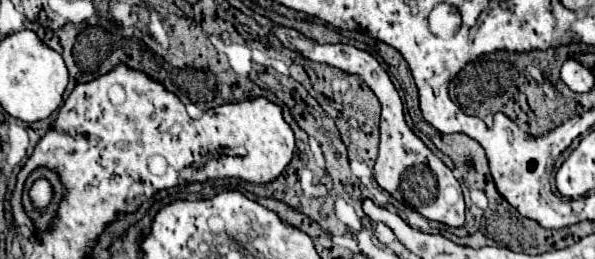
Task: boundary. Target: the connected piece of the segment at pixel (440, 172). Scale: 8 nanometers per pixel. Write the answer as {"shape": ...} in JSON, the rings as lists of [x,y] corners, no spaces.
{"shape":[[[272,23],[272,33],[280,39],[280,43],[284,47],[302,53],[310,61],[328,63],[350,75],[358,75],[374,91],[374,95],[380,99],[380,105],[382,105],[378,161],[374,165],[376,183],[382,189],[386,189],[396,201],[418,211],[426,219],[440,221],[450,227],[462,227],[464,225],[464,199],[462,199],[460,183],[454,177],[454,173],[406,125],[404,111],[402,111],[402,99],[400,99],[398,91],[394,89],[388,73],[382,69],[382,65],[370,53],[360,51],[352,45],[346,45],[346,51],[342,45],[320,45],[320,43],[304,37],[302,33],[282,27],[282,25],[276,25],[276,23]]]}

